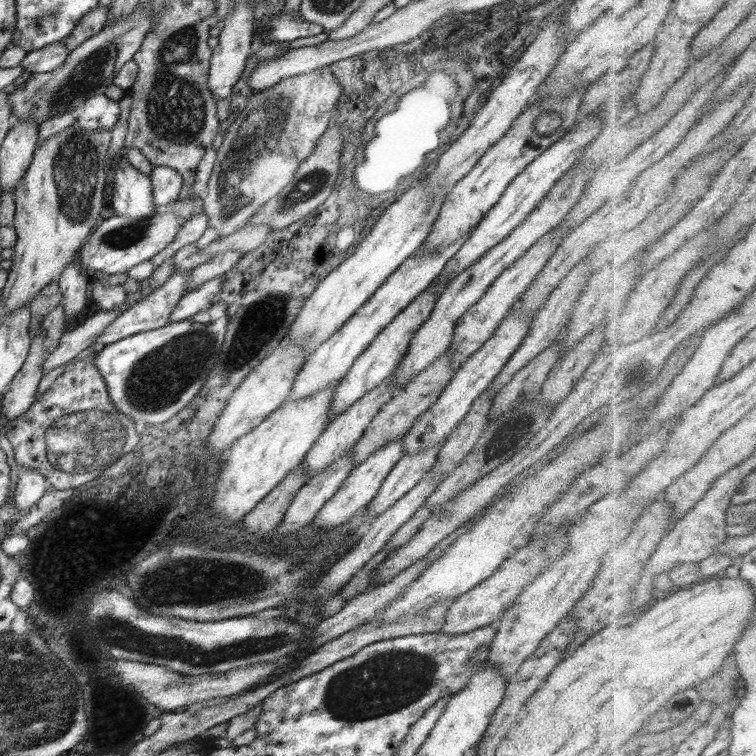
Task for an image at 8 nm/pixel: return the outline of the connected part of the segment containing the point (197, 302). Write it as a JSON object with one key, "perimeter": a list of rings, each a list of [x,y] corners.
{"perimeter":[[[225,275],[219,276],[182,295],[178,304],[174,307],[173,314],[170,314],[169,322],[186,320],[212,306],[212,300],[216,298],[224,278],[226,278]]]}

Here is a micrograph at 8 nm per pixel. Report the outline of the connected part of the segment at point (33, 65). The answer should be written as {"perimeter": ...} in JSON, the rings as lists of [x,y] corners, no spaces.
{"perimeter":[[[65,39],[49,44],[44,48],[27,52],[20,64],[21,67],[30,73],[45,73],[59,68],[70,52],[64,41]]]}

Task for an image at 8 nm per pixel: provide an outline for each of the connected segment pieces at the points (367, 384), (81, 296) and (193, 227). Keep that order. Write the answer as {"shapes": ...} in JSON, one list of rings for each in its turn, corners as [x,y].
{"shapes":[[[[435,280],[431,286],[420,293],[405,309],[378,334],[374,342],[358,356],[354,361],[352,368],[346,373],[346,376],[335,386],[333,399],[329,406],[329,420],[334,420],[339,414],[342,414],[347,408],[350,408],[355,402],[358,402],[365,394],[368,394],[373,388],[382,384],[399,365],[406,351],[411,346],[411,340],[418,328],[423,322],[427,321],[431,310],[434,308],[436,299],[441,295],[445,286],[452,280]]],[[[73,261],[66,267],[66,270],[62,271],[62,275],[57,281],[63,294],[61,303],[64,306],[65,326],[68,326],[66,330],[77,324],[78,314],[88,304],[86,292],[88,292],[88,283],[90,281],[91,278],[82,270],[80,264],[78,265]]],[[[204,211],[194,214],[190,220],[186,220],[184,228],[181,228],[180,232],[176,234],[174,242],[168,244],[164,250],[160,251],[160,254],[156,254],[151,259],[154,271],[162,266],[162,263],[166,262],[166,260],[174,257],[180,248],[184,248],[190,245],[190,243],[197,243],[207,228],[209,228],[208,216],[206,216]]]]}

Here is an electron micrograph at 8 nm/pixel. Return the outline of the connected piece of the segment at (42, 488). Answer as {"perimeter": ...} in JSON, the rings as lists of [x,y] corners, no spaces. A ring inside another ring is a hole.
{"perimeter":[[[23,468],[17,480],[15,493],[12,494],[12,500],[19,513],[28,512],[31,506],[46,495],[46,480],[40,471]]]}

